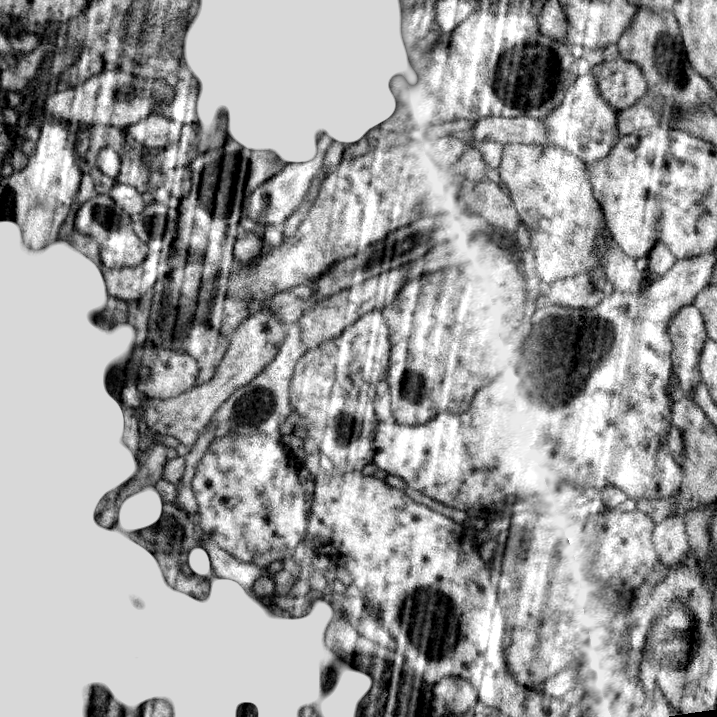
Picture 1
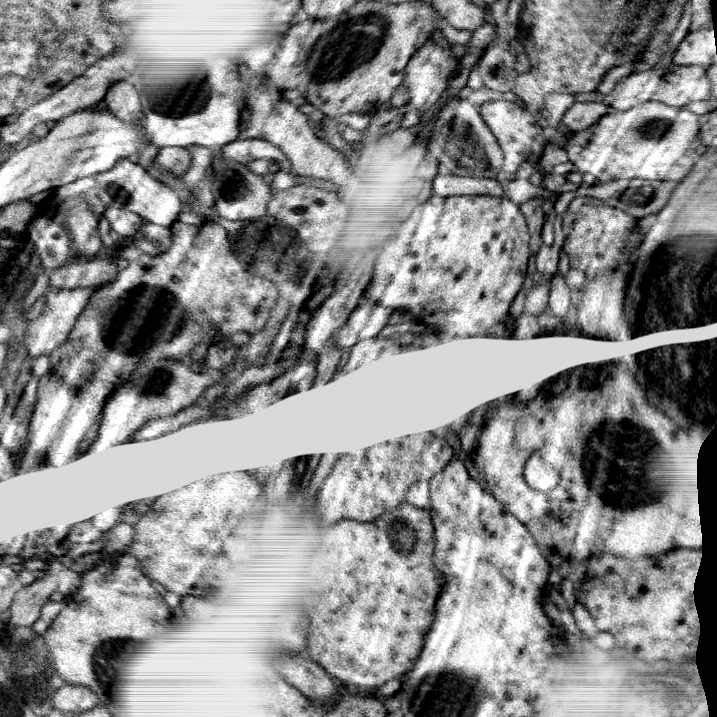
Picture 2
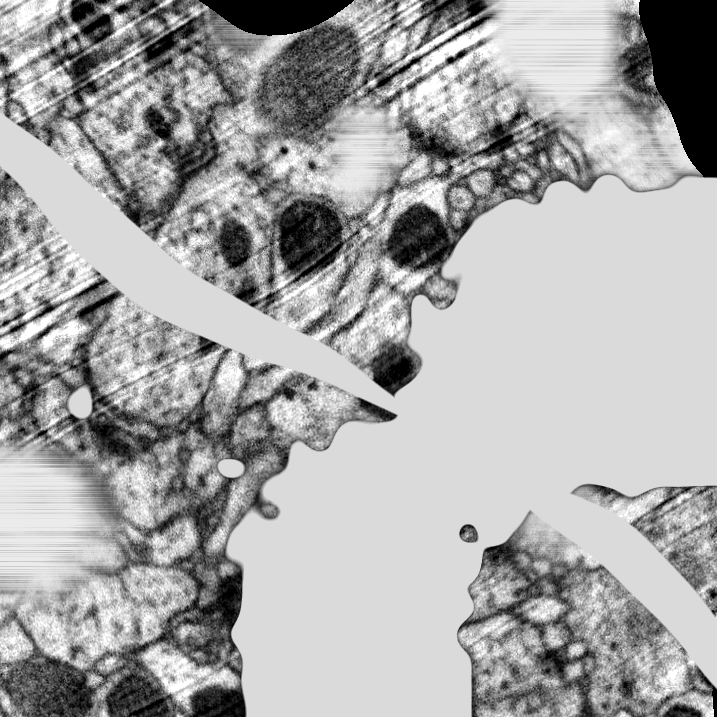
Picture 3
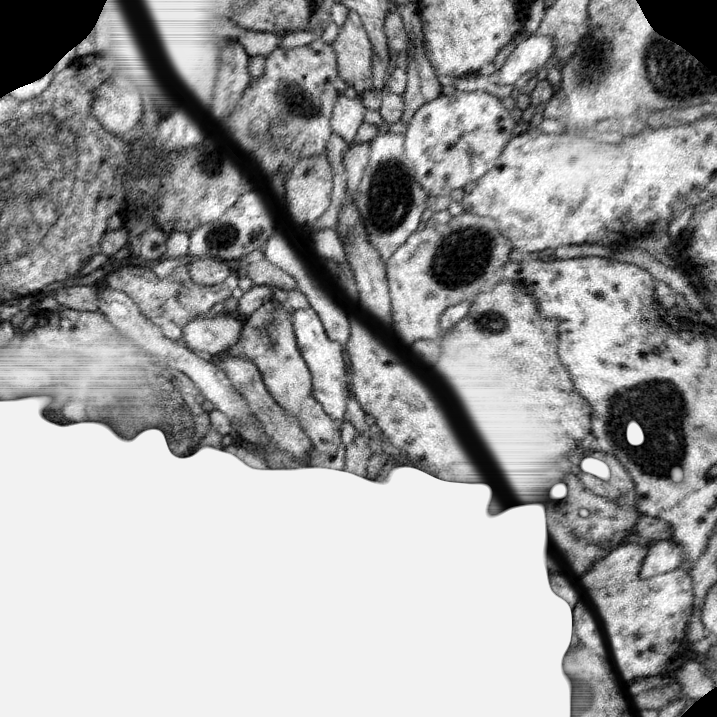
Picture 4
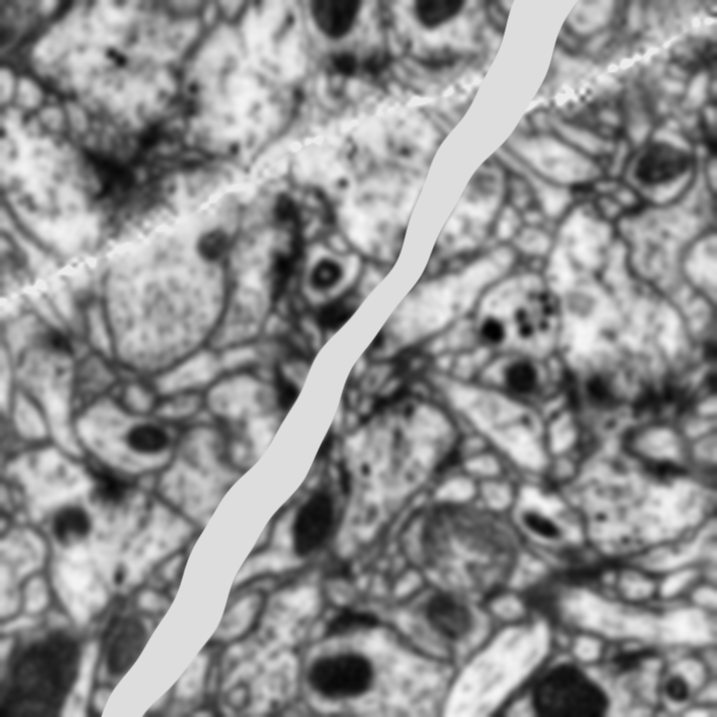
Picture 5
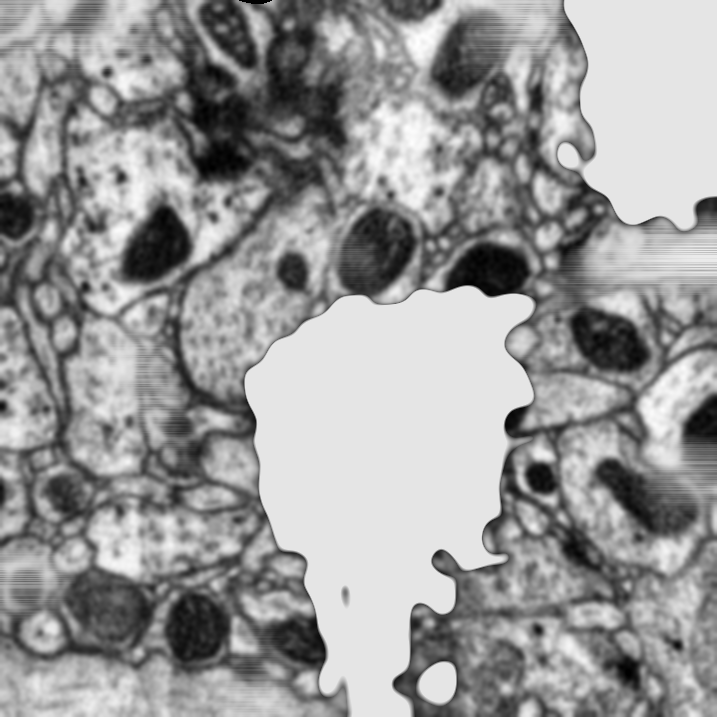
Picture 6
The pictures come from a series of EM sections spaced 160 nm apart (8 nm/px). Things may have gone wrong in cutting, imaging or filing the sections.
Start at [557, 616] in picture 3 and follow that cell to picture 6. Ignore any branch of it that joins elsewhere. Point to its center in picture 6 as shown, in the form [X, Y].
[597, 614]

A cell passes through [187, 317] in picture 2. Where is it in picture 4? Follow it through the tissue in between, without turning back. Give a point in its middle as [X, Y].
[267, 342]

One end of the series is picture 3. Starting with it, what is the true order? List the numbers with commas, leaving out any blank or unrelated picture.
3, 6, 4, 1, 2, 5

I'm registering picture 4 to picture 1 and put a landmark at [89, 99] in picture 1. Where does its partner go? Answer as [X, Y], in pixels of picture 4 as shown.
[117, 327]

